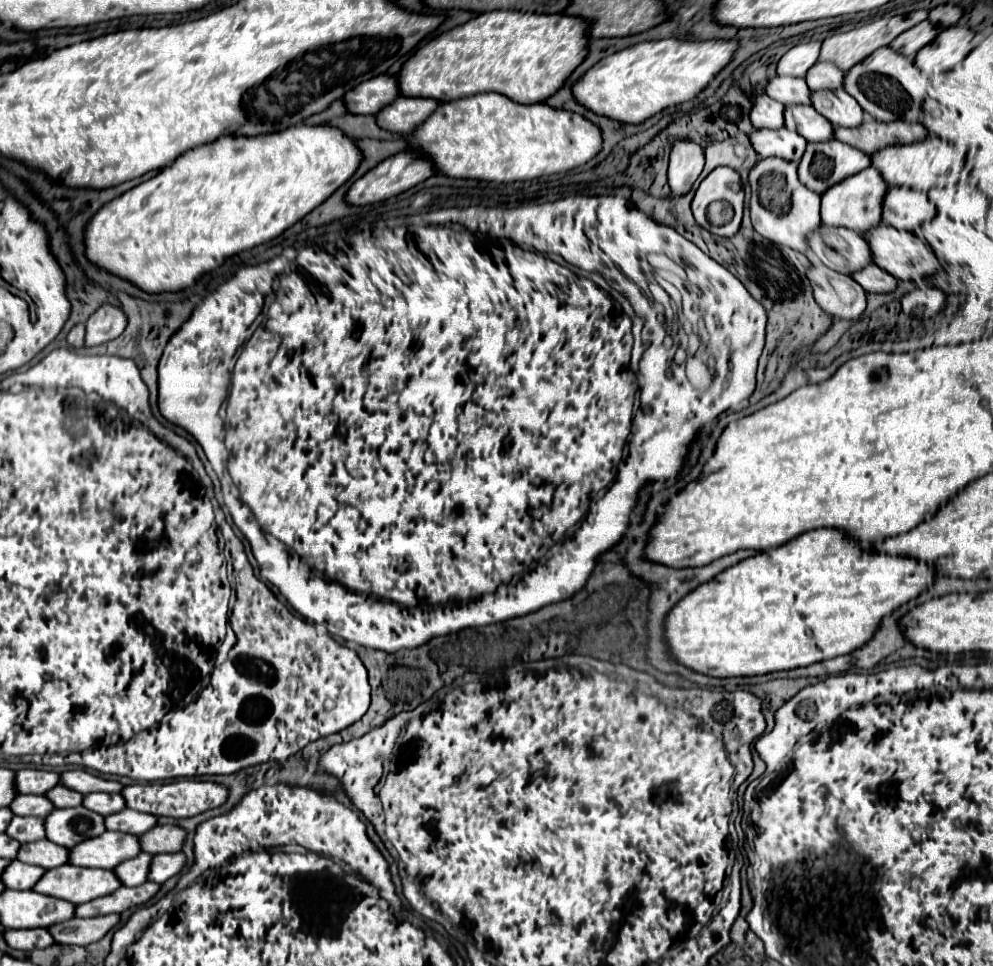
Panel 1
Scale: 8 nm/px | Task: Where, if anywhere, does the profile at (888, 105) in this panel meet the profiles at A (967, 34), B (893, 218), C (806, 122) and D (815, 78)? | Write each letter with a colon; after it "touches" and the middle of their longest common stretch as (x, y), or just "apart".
A: touches (917, 67)
B: apart
C: apart
D: touches (843, 79)

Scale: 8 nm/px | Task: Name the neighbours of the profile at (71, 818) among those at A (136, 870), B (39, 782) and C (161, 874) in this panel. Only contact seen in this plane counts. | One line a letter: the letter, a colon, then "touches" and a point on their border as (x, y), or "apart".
A: apart
B: apart
C: apart

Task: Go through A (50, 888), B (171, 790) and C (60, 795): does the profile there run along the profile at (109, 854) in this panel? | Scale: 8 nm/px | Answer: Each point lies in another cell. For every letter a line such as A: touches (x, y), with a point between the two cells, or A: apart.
A: touches (89, 867)
B: apart
C: apart

